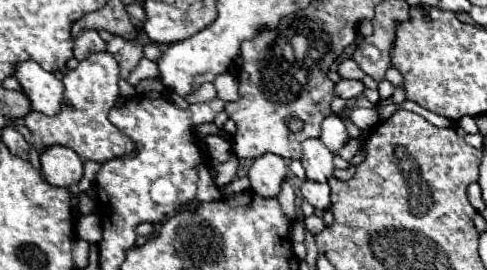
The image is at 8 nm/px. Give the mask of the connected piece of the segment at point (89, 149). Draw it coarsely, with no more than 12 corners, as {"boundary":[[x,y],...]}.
{"boundary":[[90,53],[62,77],[60,113],[24,123],[46,147],[108,161],[134,143],[110,121],[120,65]]}

